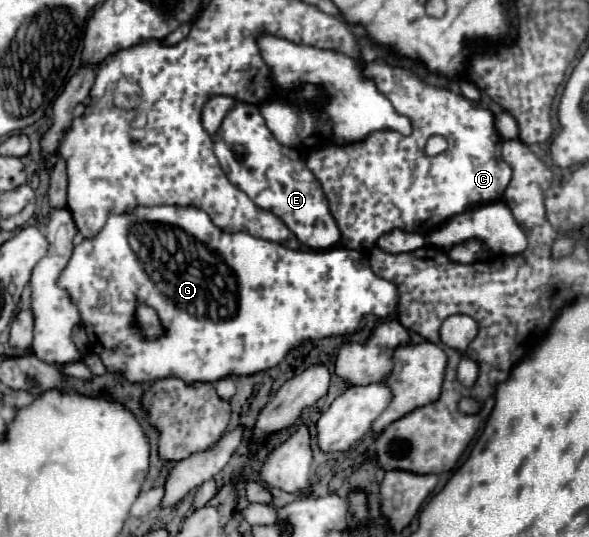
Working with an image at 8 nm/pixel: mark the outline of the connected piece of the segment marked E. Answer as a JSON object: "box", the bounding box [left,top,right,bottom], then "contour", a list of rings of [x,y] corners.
{"box":[215,102,341,250],"contour":[[[237,102],[227,112],[215,134],[215,156],[219,158],[225,176],[239,186],[239,190],[243,190],[259,208],[271,210],[275,216],[283,218],[287,228],[309,248],[327,250],[341,240],[327,198],[307,168],[305,158],[297,150],[287,150],[273,138],[255,104]]]}

